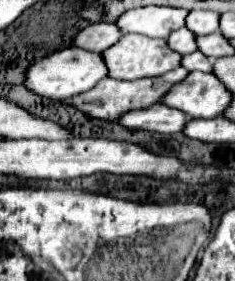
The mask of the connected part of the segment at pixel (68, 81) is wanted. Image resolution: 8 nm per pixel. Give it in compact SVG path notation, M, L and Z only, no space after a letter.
M69 47L69 49L55 51L53 55L47 55L35 61L27 69L27 87L35 91L37 95L43 95L49 99L69 99L79 93L85 93L87 89L93 89L103 77L107 77L107 65L101 53Z

